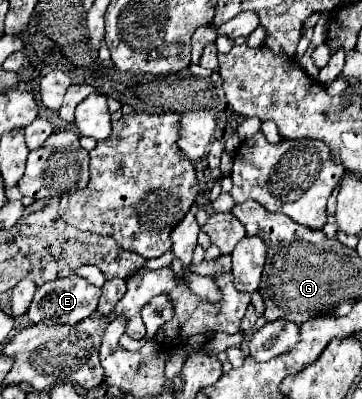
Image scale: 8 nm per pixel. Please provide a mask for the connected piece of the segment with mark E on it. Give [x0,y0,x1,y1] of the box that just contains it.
[28,276,100,324]

